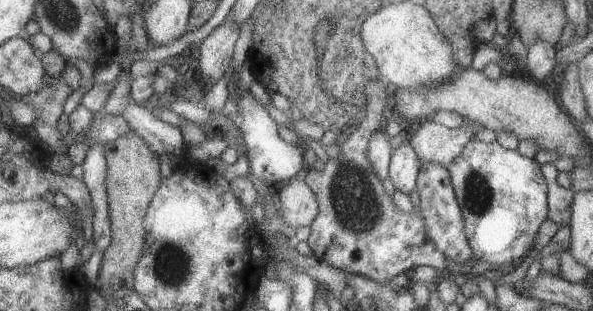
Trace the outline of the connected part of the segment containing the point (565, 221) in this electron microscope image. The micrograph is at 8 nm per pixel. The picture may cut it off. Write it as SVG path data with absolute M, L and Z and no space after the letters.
M554 162L540 165L543 176L548 186L548 218L558 224L559 228L570 224L572 215L572 202L576 193L572 188L566 189L559 186L556 181L558 174Z

